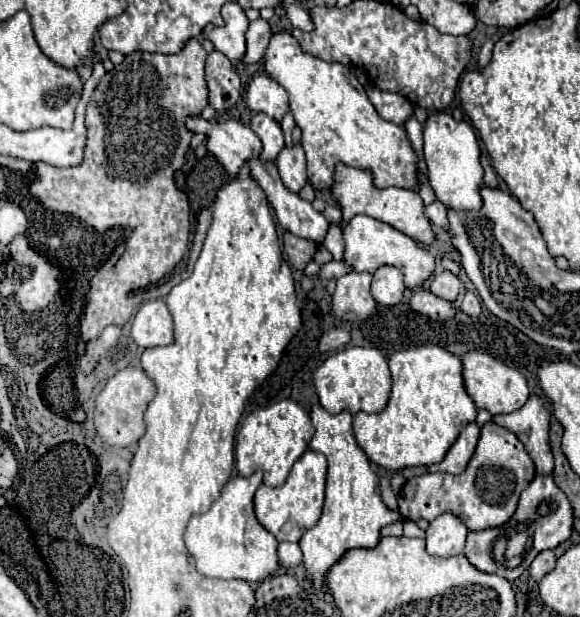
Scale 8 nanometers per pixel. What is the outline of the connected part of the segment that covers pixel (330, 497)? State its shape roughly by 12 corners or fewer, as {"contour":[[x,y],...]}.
{"contour":[[310,408],[328,460],[324,510],[300,548],[314,588],[400,512],[356,444],[352,414]]}

